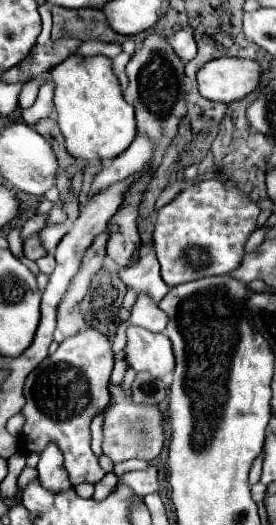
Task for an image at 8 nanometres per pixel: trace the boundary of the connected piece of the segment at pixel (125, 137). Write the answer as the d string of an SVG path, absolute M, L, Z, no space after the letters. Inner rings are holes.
M72 54L58 66L50 68L54 82L54 106L58 126L66 138L66 148L72 156L86 162L112 160L120 156L136 138L134 108L124 100L120 82L112 72L112 60L106 56Z

